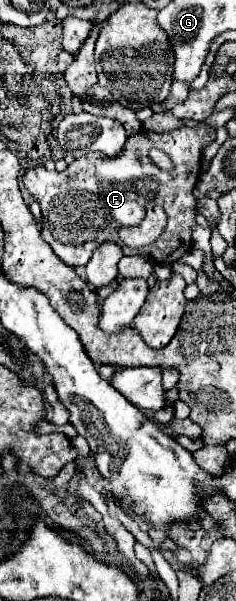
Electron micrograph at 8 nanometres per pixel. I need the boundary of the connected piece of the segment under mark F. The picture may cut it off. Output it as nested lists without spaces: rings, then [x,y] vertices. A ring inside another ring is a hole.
[[[180,127],[170,133],[140,131],[138,135],[128,137],[128,145],[116,157],[106,157],[98,151],[92,151],[92,155],[80,157],[70,163],[62,173],[48,171],[46,167],[28,169],[22,181],[42,207],[42,237],[50,243],[52,251],[70,267],[86,267],[92,251],[102,243],[116,243],[122,247],[124,255],[142,255],[158,263],[170,265],[182,259],[192,247],[192,227],[196,225],[198,201],[194,197],[194,187],[200,175],[200,151],[212,139],[214,131],[204,131],[204,127]],[[152,147],[170,155],[174,163],[170,171],[162,171],[148,157],[148,151]],[[82,197],[88,197],[88,215],[84,215],[84,219],[78,219],[78,215],[74,215],[76,207],[72,201]],[[154,199],[160,199],[160,207],[168,215],[164,239],[170,241],[156,243],[144,249],[126,247],[118,239],[118,229],[138,225],[144,219],[146,205]]]

